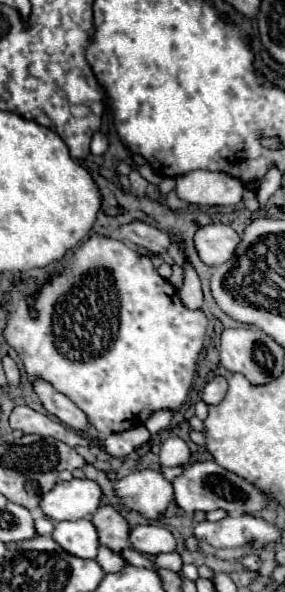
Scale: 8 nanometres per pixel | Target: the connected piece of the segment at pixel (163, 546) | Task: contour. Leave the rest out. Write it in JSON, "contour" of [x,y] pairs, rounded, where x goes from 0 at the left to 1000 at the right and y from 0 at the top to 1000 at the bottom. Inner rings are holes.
{"contour":[[[495,885],[495,889],[467,892],[453,916],[474,929],[488,929],[502,936],[530,936],[530,939],[614,929],[607,902],[586,892],[544,889],[544,885]]]}

